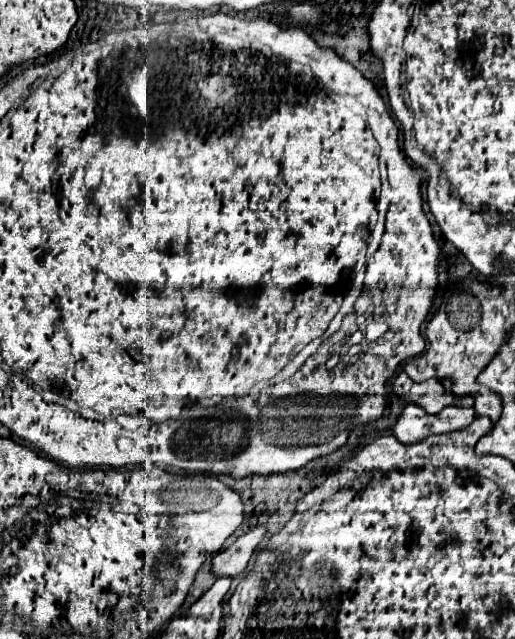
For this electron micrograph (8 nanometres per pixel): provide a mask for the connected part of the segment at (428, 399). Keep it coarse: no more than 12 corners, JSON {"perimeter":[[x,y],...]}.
{"perimeter":[[398,373],[392,393],[440,413],[472,407],[470,397],[452,393],[450,379],[412,383]]}

